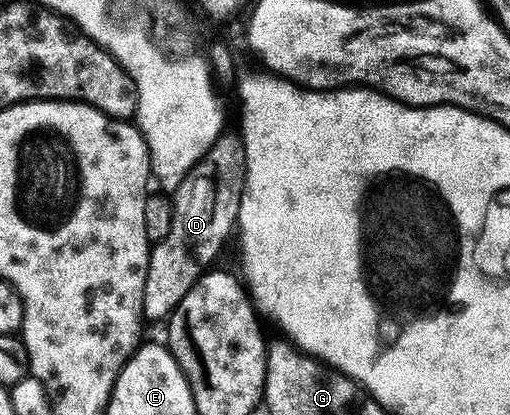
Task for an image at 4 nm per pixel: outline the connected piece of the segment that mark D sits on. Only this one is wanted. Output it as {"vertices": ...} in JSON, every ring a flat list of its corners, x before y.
{"vertices":[[224,135,215,141,207,152,187,173,185,180,173,190,173,227,163,241,156,241,151,246,151,258,145,275,145,295,143,296,143,316,148,322,170,318,171,312,185,299,189,287,197,283,202,273,208,272,216,264,215,256,223,249,227,236,232,236,239,219,239,204,243,194,243,177,247,174,247,160,242,140,238,136]]}

